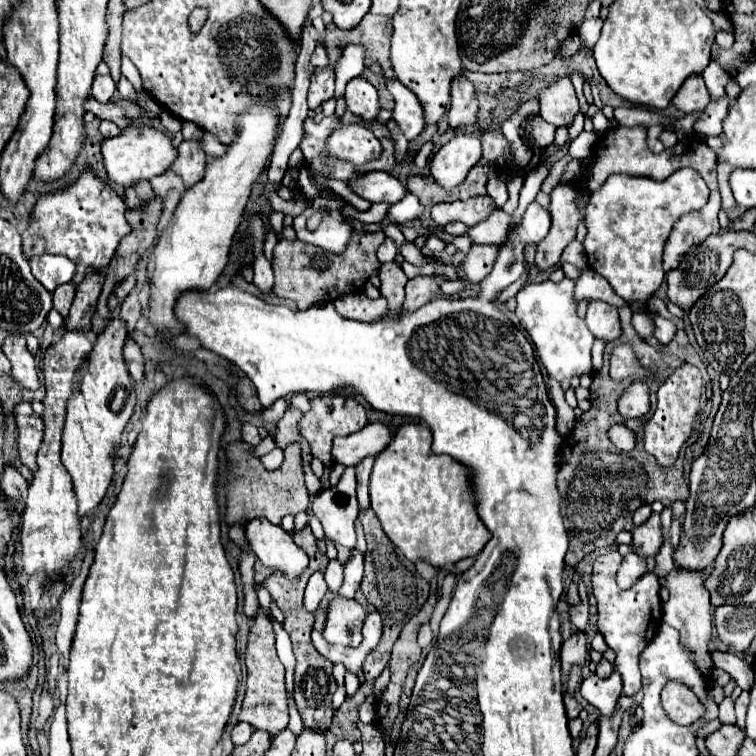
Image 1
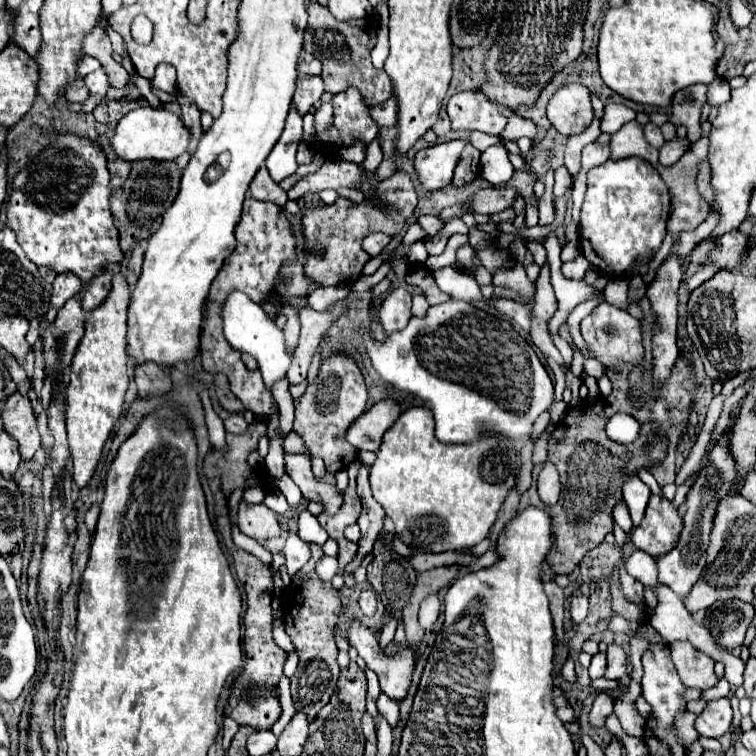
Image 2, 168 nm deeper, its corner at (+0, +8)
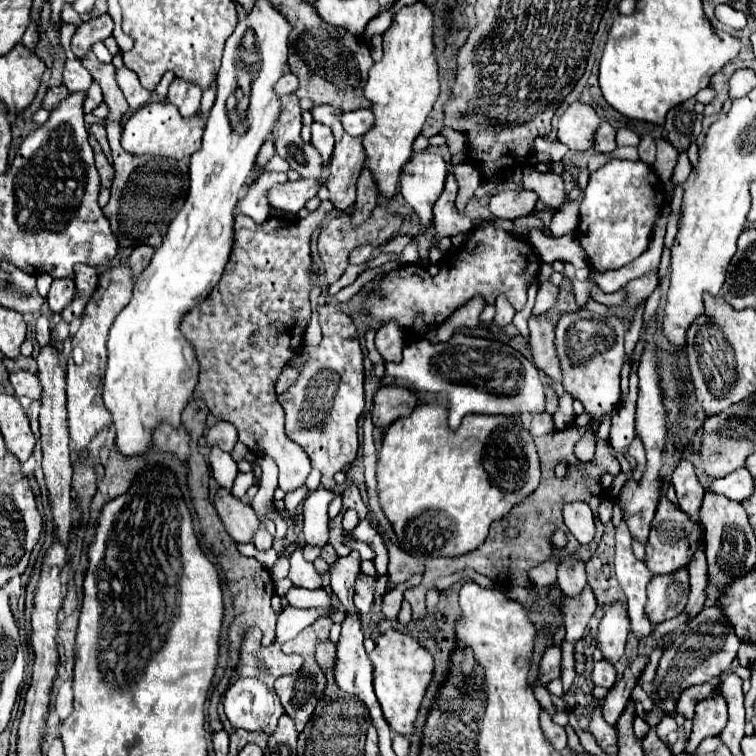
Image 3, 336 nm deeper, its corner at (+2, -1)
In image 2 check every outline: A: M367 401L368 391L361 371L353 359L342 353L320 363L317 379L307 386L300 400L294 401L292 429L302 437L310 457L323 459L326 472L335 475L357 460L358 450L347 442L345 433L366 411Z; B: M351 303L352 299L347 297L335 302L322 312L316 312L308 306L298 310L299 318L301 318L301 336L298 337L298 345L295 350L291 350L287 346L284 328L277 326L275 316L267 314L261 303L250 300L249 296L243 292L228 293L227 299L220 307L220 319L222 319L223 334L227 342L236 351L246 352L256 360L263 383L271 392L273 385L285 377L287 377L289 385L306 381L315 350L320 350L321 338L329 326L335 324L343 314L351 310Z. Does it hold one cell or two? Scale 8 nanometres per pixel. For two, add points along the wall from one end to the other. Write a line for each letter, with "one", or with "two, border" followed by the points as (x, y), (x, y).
A: one
B: two, border (295, 350), (296, 357), (286, 372), (286, 376)

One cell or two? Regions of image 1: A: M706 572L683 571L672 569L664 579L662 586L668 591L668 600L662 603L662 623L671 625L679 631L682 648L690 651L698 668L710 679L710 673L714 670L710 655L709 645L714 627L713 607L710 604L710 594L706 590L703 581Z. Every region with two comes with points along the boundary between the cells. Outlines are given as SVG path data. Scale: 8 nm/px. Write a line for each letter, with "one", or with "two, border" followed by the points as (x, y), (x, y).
A: one

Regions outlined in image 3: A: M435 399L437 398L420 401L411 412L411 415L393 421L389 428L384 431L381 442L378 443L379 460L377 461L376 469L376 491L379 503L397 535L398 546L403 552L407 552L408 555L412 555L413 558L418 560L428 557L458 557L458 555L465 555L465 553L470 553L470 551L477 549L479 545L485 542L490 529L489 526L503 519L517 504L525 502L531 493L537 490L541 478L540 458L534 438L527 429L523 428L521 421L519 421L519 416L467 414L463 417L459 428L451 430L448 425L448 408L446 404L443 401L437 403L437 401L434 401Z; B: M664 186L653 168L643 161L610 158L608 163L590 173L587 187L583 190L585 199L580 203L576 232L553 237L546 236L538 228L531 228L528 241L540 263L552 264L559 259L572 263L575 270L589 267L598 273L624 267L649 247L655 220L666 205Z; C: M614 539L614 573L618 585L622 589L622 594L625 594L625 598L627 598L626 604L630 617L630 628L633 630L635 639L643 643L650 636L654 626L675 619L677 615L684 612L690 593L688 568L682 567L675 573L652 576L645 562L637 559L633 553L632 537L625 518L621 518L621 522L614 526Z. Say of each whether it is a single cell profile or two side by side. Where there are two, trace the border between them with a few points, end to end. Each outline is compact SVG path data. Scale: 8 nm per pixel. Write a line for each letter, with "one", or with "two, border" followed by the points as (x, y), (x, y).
A: one
B: two, border (575, 234), (586, 255), (589, 266)
C: two, border (651, 575), (646, 584), (643, 610), (645, 618), (653, 626)

